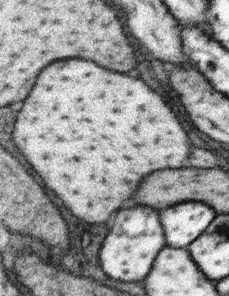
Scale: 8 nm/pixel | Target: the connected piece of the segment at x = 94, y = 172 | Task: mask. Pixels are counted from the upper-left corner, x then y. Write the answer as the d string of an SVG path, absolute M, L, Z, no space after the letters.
M82 58L56 62L50 68L46 68L46 72L42 72L42 80L38 80L38 88L34 88L30 100L26 100L24 112L20 114L18 128L16 128L16 144L28 156L28 160L34 164L34 168L44 176L44 180L48 182L48 186L66 202L66 206L76 216L80 216L84 220L90 218L90 222L94 222L94 224L108 222L112 218L112 214L118 212L126 204L126 200L130 200L130 198L136 196L136 192L140 190L144 178L148 178L152 172L164 170L164 168L184 168L190 162L190 156L192 156L190 134L186 132L182 120L178 118L178 114L172 110L172 106L168 104L168 100L160 92L156 92L154 88L150 88L144 80L132 78L132 76L122 74L122 72L108 70L108 68L104 68L104 66L100 66L100 64L92 62L92 60L82 60Z

